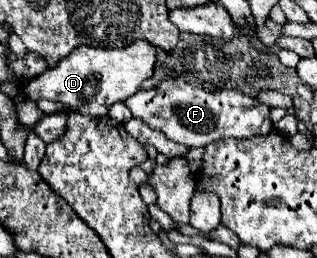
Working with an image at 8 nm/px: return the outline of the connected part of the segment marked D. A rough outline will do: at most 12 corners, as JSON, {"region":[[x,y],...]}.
{"region":[[78,46],[24,86],[106,116],[152,76],[156,48]]}

